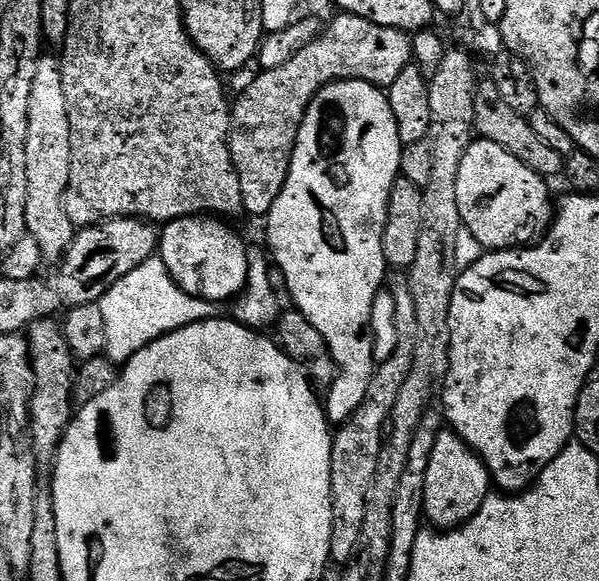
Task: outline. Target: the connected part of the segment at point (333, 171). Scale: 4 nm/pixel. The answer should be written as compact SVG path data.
M333 81L331 85L326 85L312 99L308 111L304 115L304 123L298 132L296 147L292 155L292 163L288 171L288 179L276 199L272 203L270 212L264 218L266 224L266 241L269 256L273 264L282 272L282 277L286 280L286 289L290 292L290 297L294 300L293 308L302 313L324 335L324 343L328 343L328 351L332 351L332 359L338 368L338 374L332 384L324 393L324 408L326 416L331 426L337 427L350 419L350 416L364 403L364 395L368 395L368 383L372 383L372 375L376 368L374 361L374 333L370 330L370 320L374 317L374 300L378 297L378 292L383 292L384 282L388 277L388 266L384 259L384 227L388 223L388 199L396 179L400 176L402 168L400 159L402 158L402 140L396 131L396 119L392 119L392 107L389 96L377 85L369 85L367 81Z

